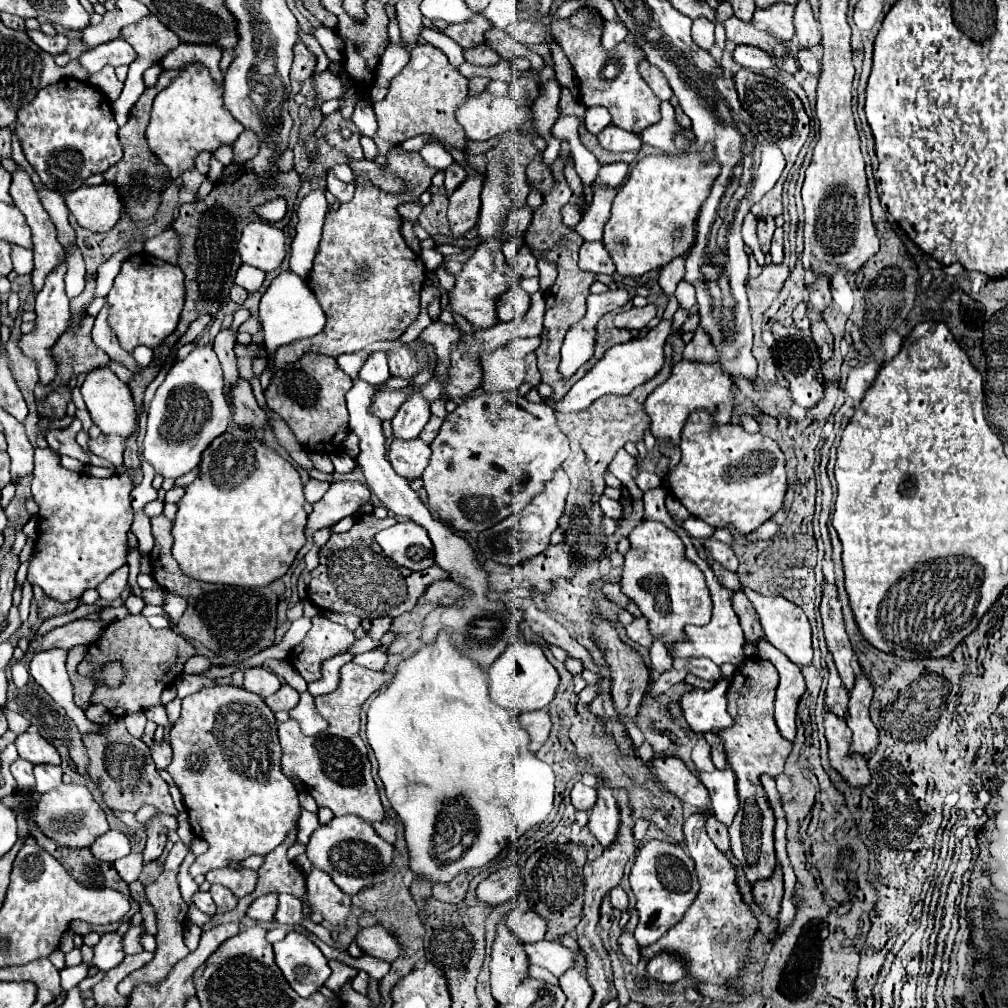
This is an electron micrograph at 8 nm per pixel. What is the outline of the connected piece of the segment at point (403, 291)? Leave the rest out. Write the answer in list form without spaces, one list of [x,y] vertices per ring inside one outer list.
[[[394,146],[384,158],[384,172],[400,176],[404,184],[412,184],[412,192],[404,192],[404,196],[388,196],[386,192],[380,192],[380,188],[372,188],[372,182],[366,176],[356,176],[354,198],[340,204],[336,212],[328,212],[320,248],[312,272],[306,278],[326,314],[324,332],[278,348],[274,362],[268,362],[266,366],[272,374],[308,352],[338,358],[340,354],[356,352],[378,340],[394,340],[418,318],[426,268],[420,256],[404,242],[398,206],[418,202],[420,194],[430,188],[436,168],[430,168],[418,152],[406,152],[402,146]]]

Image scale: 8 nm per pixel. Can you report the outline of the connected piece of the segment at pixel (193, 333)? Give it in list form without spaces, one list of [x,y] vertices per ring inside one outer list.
[[[204,314],[204,316],[200,316],[196,322],[192,322],[190,324],[190,328],[188,328],[188,332],[178,340],[178,344],[184,345],[188,344],[188,342],[192,342],[192,340],[196,340],[200,334],[202,334],[202,330],[208,326],[212,322],[212,318],[208,316],[208,314]]]

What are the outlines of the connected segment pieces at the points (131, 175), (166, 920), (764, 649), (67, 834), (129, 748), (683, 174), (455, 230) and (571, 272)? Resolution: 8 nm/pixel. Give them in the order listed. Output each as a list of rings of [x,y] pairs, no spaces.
[[[164,70],[158,84],[154,88],[146,90],[140,96],[140,100],[132,108],[132,114],[130,114],[128,122],[118,130],[118,138],[120,138],[120,144],[124,148],[124,156],[118,164],[114,164],[112,168],[108,168],[104,172],[104,182],[116,184],[120,196],[124,200],[126,214],[136,218],[136,220],[146,220],[146,218],[152,218],[156,214],[156,208],[160,204],[160,188],[162,188],[164,180],[170,178],[170,174],[166,174],[166,166],[148,150],[148,140],[146,140],[144,132],[146,132],[146,126],[148,126],[150,108],[152,108],[152,100],[156,96],[156,92],[160,92],[160,88],[166,88],[174,76],[176,76],[176,72]]]
[[[176,842],[172,846],[172,850],[168,852],[168,858],[164,862],[164,872],[152,882],[146,886],[146,898],[148,902],[154,906],[156,910],[156,920],[158,920],[158,934],[156,934],[156,952],[154,952],[154,958],[152,962],[148,962],[144,968],[128,974],[120,984],[118,984],[118,992],[124,994],[124,996],[130,996],[130,992],[134,990],[134,986],[138,984],[158,984],[162,978],[166,978],[166,974],[172,970],[172,966],[182,960],[184,956],[190,954],[190,950],[186,948],[184,940],[182,940],[182,930],[184,930],[184,924],[186,924],[186,914],[188,914],[188,904],[186,900],[182,898],[180,894],[180,888],[178,888],[178,868],[184,860],[184,856],[188,854],[188,848],[182,844],[182,842]]]
[[[760,640],[760,644],[744,646],[746,656],[758,656],[758,658],[766,658],[770,660],[776,670],[780,672],[780,686],[776,690],[776,726],[780,736],[784,736],[786,740],[794,740],[796,736],[796,708],[798,708],[798,700],[804,694],[804,676],[800,672],[800,668],[788,660],[788,656],[784,656],[780,650],[776,650],[772,644]]]
[[[60,784],[52,792],[42,794],[34,812],[32,812],[34,822],[38,828],[56,844],[66,846],[66,848],[86,848],[92,846],[98,836],[108,832],[108,822],[106,814],[102,808],[96,804],[92,798],[90,790],[82,784]]]
[[[112,720],[112,728],[110,728],[108,736],[86,734],[84,746],[88,752],[88,760],[90,760],[88,776],[102,792],[102,798],[108,804],[108,808],[138,812],[142,806],[150,804],[150,806],[162,810],[164,814],[172,814],[172,816],[178,814],[178,810],[170,798],[168,784],[160,778],[160,774],[150,758],[150,748],[140,738],[130,736],[128,730],[124,728],[124,722]]]
[[[682,134],[674,136],[676,152],[644,156],[630,172],[624,186],[612,204],[612,216],[604,228],[604,246],[612,254],[616,272],[622,276],[642,276],[650,270],[660,270],[678,256],[686,256],[696,238],[696,216],[700,204],[708,198],[714,176],[720,174],[720,162],[712,158],[712,144],[696,150]]]
[[[468,176],[468,180],[458,190],[452,192],[448,206],[448,222],[452,238],[462,238],[468,230],[472,230],[478,224],[480,192],[482,192],[480,176]]]
[[[558,156],[558,158],[554,160],[552,170],[556,172],[556,180],[560,180],[560,184],[556,184],[556,188],[552,188],[552,192],[548,192],[548,196],[544,196],[544,202],[542,202],[542,206],[534,212],[532,224],[530,224],[530,228],[528,228],[528,232],[526,232],[526,238],[524,238],[524,240],[526,240],[526,246],[530,248],[530,252],[534,254],[536,260],[542,260],[542,258],[544,258],[544,260],[554,262],[554,264],[558,266],[558,276],[556,276],[554,286],[548,288],[548,290],[544,292],[546,316],[544,316],[542,344],[540,344],[540,348],[536,350],[536,356],[538,356],[538,370],[540,370],[540,374],[542,374],[542,382],[548,384],[548,386],[552,386],[552,390],[554,390],[552,396],[546,398],[546,402],[558,402],[558,400],[562,400],[562,398],[568,394],[568,390],[572,388],[572,384],[578,382],[578,380],[588,372],[588,368],[592,368],[592,366],[602,358],[602,354],[604,354],[610,346],[620,344],[620,342],[626,342],[628,338],[632,338],[632,336],[628,336],[626,332],[620,332],[620,330],[612,324],[614,314],[606,314],[606,316],[600,320],[600,336],[598,336],[598,340],[596,340],[596,350],[594,351],[592,360],[590,360],[588,364],[584,364],[580,370],[577,370],[570,380],[562,380],[562,376],[560,376],[560,372],[558,372],[558,364],[560,364],[560,346],[562,346],[564,336],[566,336],[566,332],[568,332],[570,326],[576,324],[576,322],[580,320],[580,316],[585,315],[586,296],[590,294],[588,288],[590,288],[590,284],[597,280],[596,274],[585,272],[578,268],[578,246],[580,246],[584,240],[582,240],[575,231],[566,228],[562,223],[560,208],[562,208],[564,202],[568,202],[570,196],[572,196],[572,190],[570,190],[570,186],[566,184],[564,174],[558,172],[558,170],[562,170],[562,168],[564,168],[564,164],[560,164],[560,156]]]

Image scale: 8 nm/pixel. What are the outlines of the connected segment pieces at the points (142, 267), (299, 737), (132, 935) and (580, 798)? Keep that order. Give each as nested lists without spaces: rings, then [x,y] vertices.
[[[146,252],[134,254],[124,260],[114,286],[106,296],[110,306],[108,326],[126,352],[134,352],[136,346],[156,348],[176,330],[184,306],[184,294],[184,274],[178,266]]]
[[[352,662],[340,668],[340,684],[334,692],[318,696],[316,706],[318,712],[330,722],[330,728],[316,734],[304,736],[300,732],[298,722],[288,720],[278,726],[278,738],[282,746],[282,772],[288,776],[300,778],[308,792],[314,796],[318,806],[326,806],[334,812],[334,816],[356,814],[366,822],[384,820],[384,808],[380,804],[378,788],[370,774],[368,748],[358,736],[360,728],[360,710],[366,698],[376,692],[380,686],[392,682],[390,672],[372,672],[364,666],[356,666]]]
[[[138,924],[134,928],[130,928],[126,934],[124,934],[124,952],[126,954],[136,954],[136,952],[142,952],[142,944],[140,944],[140,938],[144,936],[144,926]]]
[[[578,782],[570,792],[570,800],[576,810],[590,810],[592,804],[596,804],[596,790]]]

